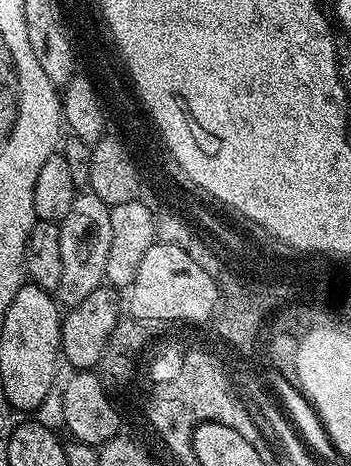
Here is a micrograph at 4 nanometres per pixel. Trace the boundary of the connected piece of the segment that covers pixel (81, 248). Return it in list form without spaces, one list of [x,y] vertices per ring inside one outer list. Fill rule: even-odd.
[[[92,191],[78,192],[75,203],[71,203],[71,211],[67,211],[59,224],[63,275],[59,278],[59,287],[55,293],[62,306],[72,307],[83,303],[83,299],[87,299],[91,291],[106,284],[107,254],[111,251],[111,206],[103,203],[103,199],[99,199],[99,195]]]

